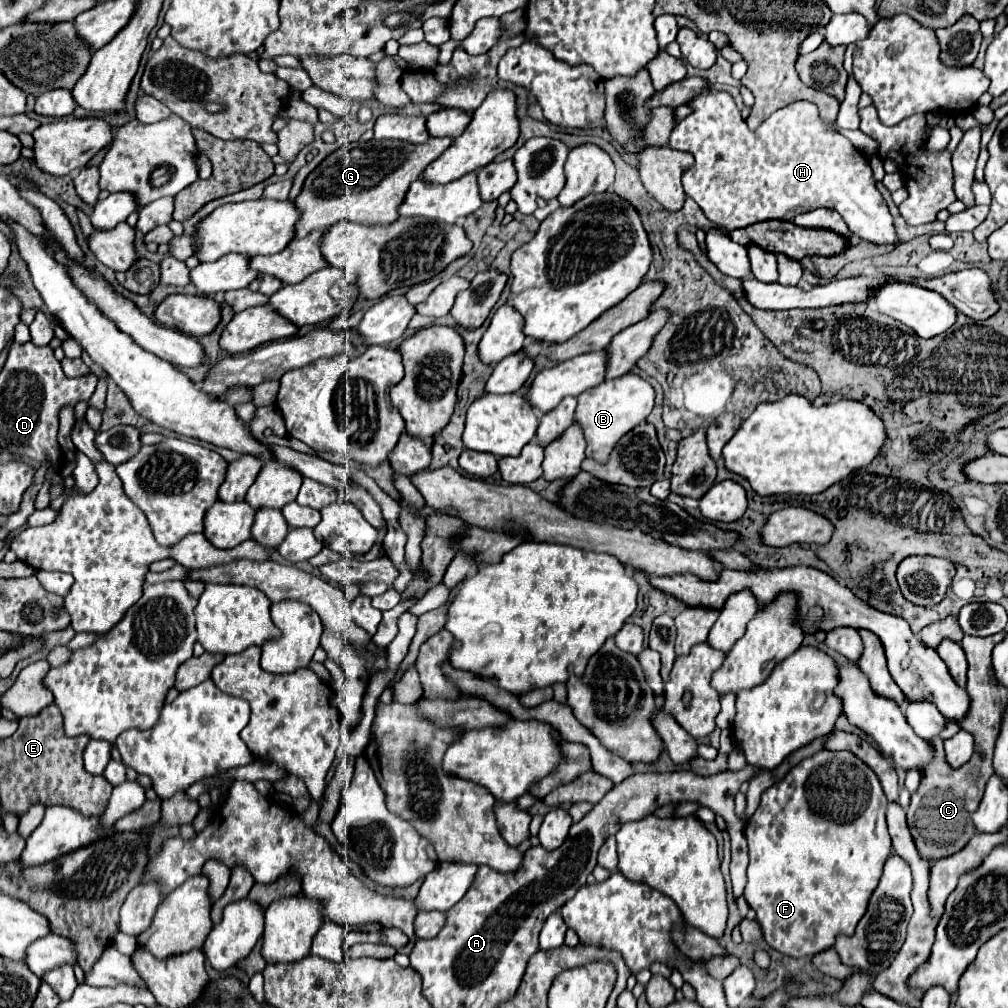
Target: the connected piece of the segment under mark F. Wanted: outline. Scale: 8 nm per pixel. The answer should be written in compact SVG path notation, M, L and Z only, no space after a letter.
M820 750L812 758L802 760L780 782L776 782L772 788L768 788L762 794L760 808L746 822L746 840L748 840L750 864L748 864L748 882L746 882L746 888L744 888L744 898L746 898L746 904L756 912L756 922L762 928L762 938L766 940L766 944L770 948L778 950L780 954L792 956L792 958L812 958L812 956L832 948L838 934L848 934L848 936L854 934L854 928L856 928L858 920L866 912L868 898L872 896L872 890L876 890L876 886L878 886L884 862L888 860L888 856L892 852L890 834L888 834L886 818L884 818L886 804L888 804L888 800L882 792L882 786L880 786L876 774L872 770L868 770L868 766L862 760L858 760L850 752L828 752L828 750Z

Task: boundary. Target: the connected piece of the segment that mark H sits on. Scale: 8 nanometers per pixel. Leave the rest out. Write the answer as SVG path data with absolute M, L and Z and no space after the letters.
M706 88L696 100L690 102L690 106L694 108L694 112L692 112L688 118L680 120L678 126L672 130L672 134L670 134L670 148L682 150L682 152L690 152L690 154L694 156L694 166L692 166L690 170L686 170L684 180L682 180L682 182L684 182L684 192L702 208L704 216L706 216L710 222L722 226L724 230L736 230L736 228L744 228L744 226L750 226L750 224L756 224L756 222L766 222L766 220L792 222L792 218L794 218L796 214L804 214L804 212L808 212L808 210L816 210L816 208L826 206L826 208L836 210L836 212L844 218L844 222L848 224L848 228L852 230L852 234L858 236L858 238L864 240L864 242L872 242L872 244L878 244L878 246L882 246L882 244L900 244L900 242L902 242L902 240L898 240L898 236L896 236L896 228L894 228L892 214L890 214L884 198L880 196L880 192L878 192L878 188L876 188L876 182L874 182L874 178L872 178L872 170L870 170L870 166L866 164L864 154L862 154L860 150L856 150L848 138L840 136L838 132L834 132L830 126L826 126L826 124L822 122L816 104L812 104L812 102L794 102L794 104L790 104L790 106L774 112L770 118L766 118L754 132L748 130L746 122L744 122L742 116L740 116L740 110L736 108L736 104L734 104L734 100L732 100L732 96L730 96L728 92L714 92L712 88Z

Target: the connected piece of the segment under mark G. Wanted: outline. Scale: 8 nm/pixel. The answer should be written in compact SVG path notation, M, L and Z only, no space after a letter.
M430 138L424 144L410 144L404 140L370 140L370 142L350 142L338 150L334 150L330 156L324 158L324 162L306 178L304 188L300 196L296 198L296 208L300 210L300 220L296 224L296 238L308 236L312 230L328 230L338 220L352 220L366 226L378 226L378 224L390 224L398 218L400 202L404 202L404 194L408 192L408 186L412 180L420 178L424 168L434 162L448 146L452 144L452 138Z

